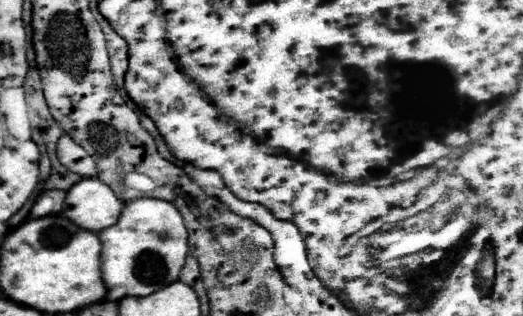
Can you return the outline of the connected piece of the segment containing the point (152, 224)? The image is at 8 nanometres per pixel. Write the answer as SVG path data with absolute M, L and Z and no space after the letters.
M148 196L128 202L124 206L118 222L110 228L104 228L98 234L98 238L102 242L102 256L100 256L102 280L108 290L112 290L116 286L124 286L126 296L148 296L148 294L176 282L178 274L182 270L182 264L186 262L186 254L188 254L188 232L184 228L180 212L174 208L174 204L170 204L166 200L148 198Z

